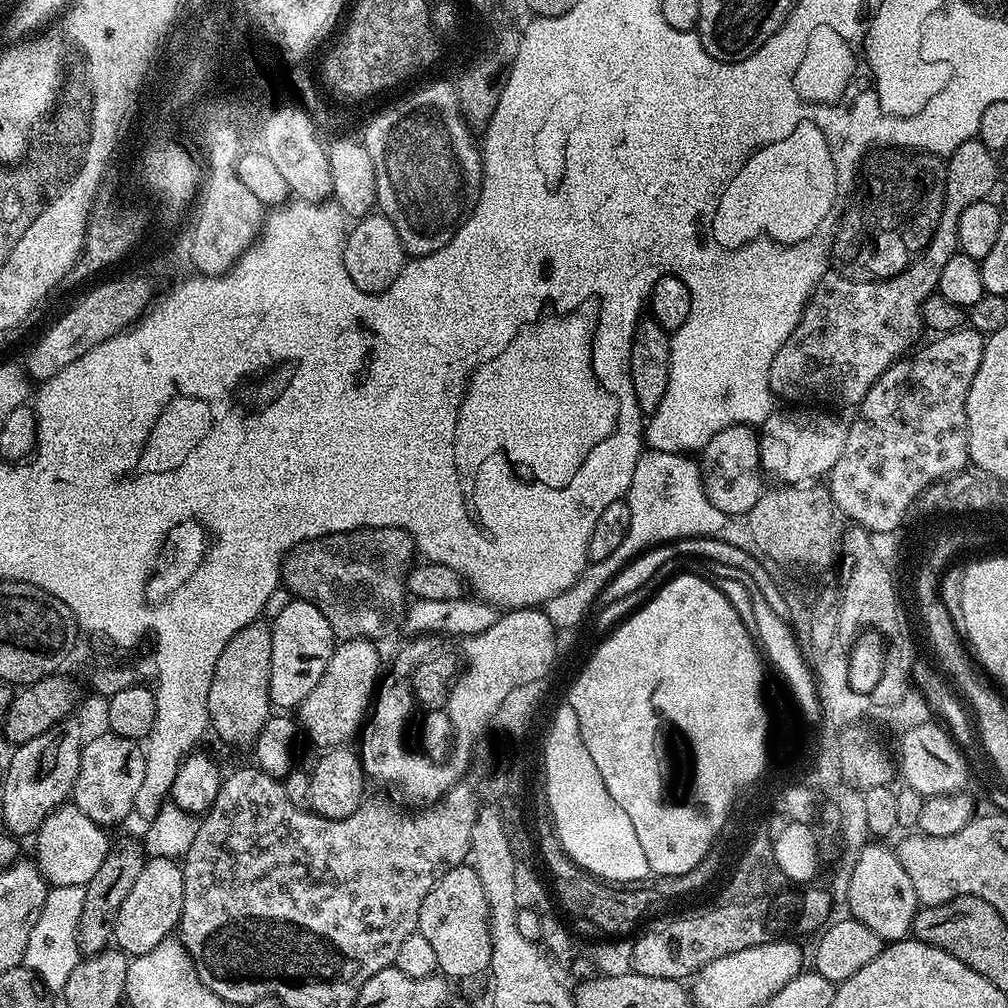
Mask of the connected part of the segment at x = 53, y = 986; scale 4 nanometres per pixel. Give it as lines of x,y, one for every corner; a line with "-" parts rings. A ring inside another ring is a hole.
84,885
49,887
48,897
40,907
40,913
32,921
30,942
26,942
23,967
40,977
49,993
63,993
66,978
75,970
82,959
82,953
76,935
78,934
78,918
82,918
82,902
86,902

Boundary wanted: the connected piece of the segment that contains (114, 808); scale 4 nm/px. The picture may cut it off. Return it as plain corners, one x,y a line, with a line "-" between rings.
107,730
89,739
80,749
80,769
72,787
71,803
86,818
101,826
111,826
133,815
138,786
142,786
142,770
146,770
144,749
130,738
122,738

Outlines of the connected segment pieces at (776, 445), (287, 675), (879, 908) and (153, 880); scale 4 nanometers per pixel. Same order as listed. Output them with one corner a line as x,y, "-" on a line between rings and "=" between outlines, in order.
784,406
784,409
774,410
764,419
758,428
760,442
760,471
780,486
804,486
809,482
816,482
819,478
827,477
834,462
842,454
842,446
846,446
848,424
838,417
831,416
828,410
813,410
808,406
=
295,598
289,601
289,604
277,614
276,621
271,621
270,624
270,698
272,708
276,710
299,709
310,690
318,686
332,657
332,649
338,643
337,637
332,634
330,622
326,622
318,606
=
869,842
855,857
856,864
851,865
846,907
852,911
849,912
851,919
862,922
862,926
870,926
870,930
874,930
874,934
878,934
885,942
895,942
911,933
918,901
910,874
906,874
895,851
884,844
887,843
=
153,856
145,859
142,866
142,874
134,881
134,886
130,886
130,894
122,898
122,906
118,906
116,921
112,927
112,940
115,947
123,952
125,956
141,956
150,954
158,942
169,939
177,931
182,914
182,902
184,901
184,870
175,859
167,860
161,856

